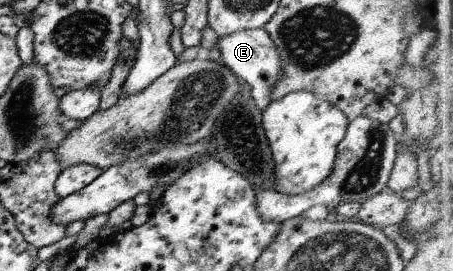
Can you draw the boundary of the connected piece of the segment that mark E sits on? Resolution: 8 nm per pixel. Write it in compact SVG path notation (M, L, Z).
M262 28L255 30L241 30L231 32L227 36L221 36L215 42L215 47L221 55L222 65L229 68L238 80L243 80L249 88L249 96L255 100L255 106L261 112L269 101L269 92L275 84L275 80L281 76L281 60L277 56L275 44Z

